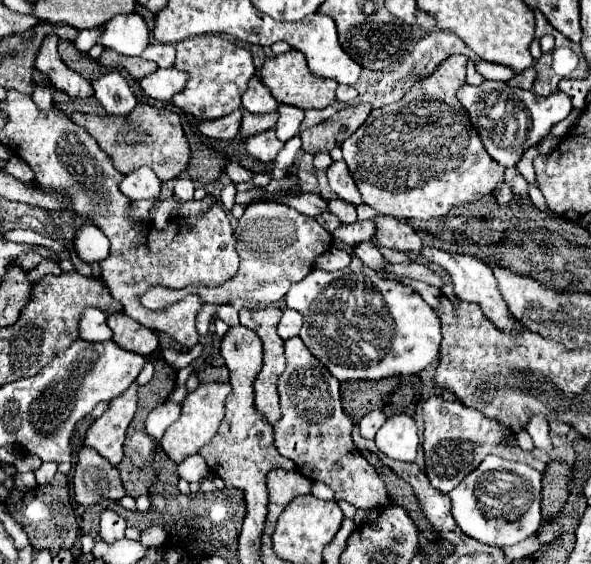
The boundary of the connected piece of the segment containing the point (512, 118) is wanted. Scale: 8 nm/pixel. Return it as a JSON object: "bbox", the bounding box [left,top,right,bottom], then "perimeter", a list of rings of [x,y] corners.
{"bbox":[458,81,572,167],"perimeter":[[[484,81],[482,85],[462,85],[458,89],[458,99],[466,109],[472,127],[482,139],[486,151],[498,163],[506,167],[516,167],[528,145],[532,147],[548,135],[552,125],[566,119],[572,111],[570,97],[566,93],[554,93],[550,97],[540,97],[532,91],[508,87],[502,81]]]}

